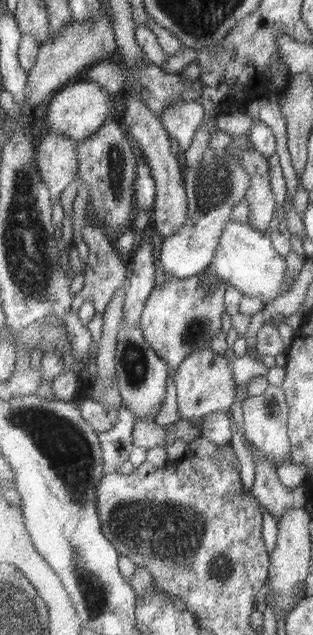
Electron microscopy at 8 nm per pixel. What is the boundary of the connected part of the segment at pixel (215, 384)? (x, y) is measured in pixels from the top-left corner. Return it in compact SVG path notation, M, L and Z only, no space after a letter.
M210 346L187 357L187 360L173 372L173 380L178 388L180 415L188 420L191 418L199 420L217 411L227 412L231 404L237 401L236 380L229 359L225 353L218 352Z

